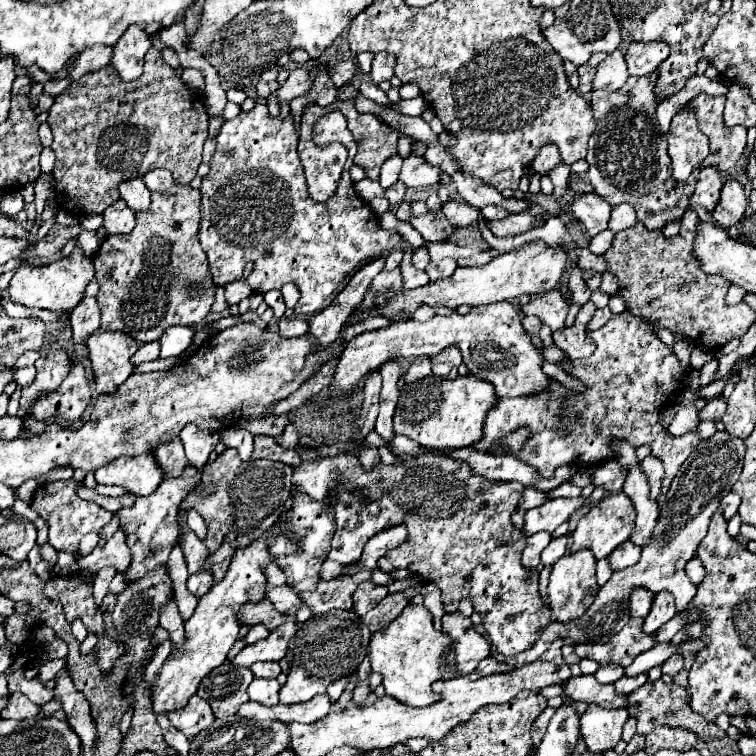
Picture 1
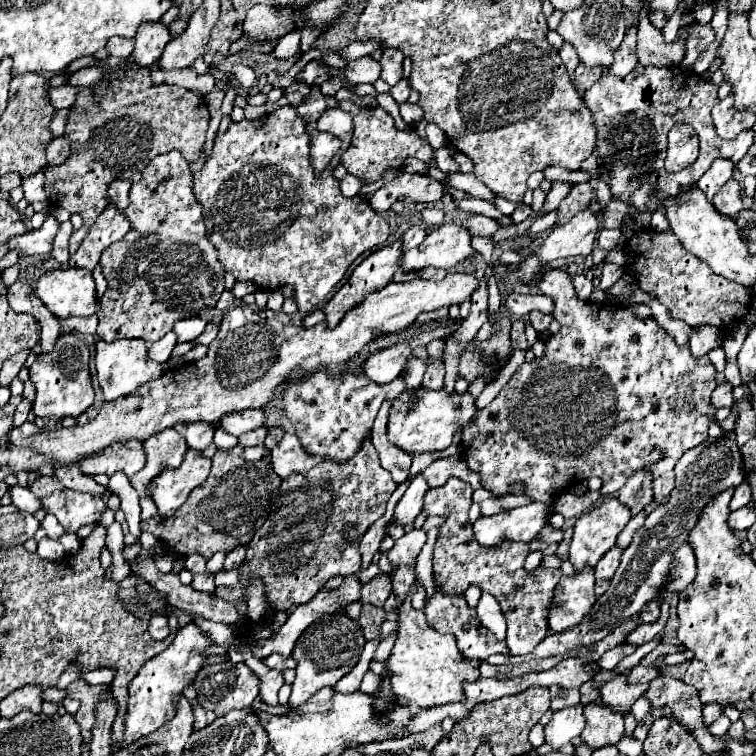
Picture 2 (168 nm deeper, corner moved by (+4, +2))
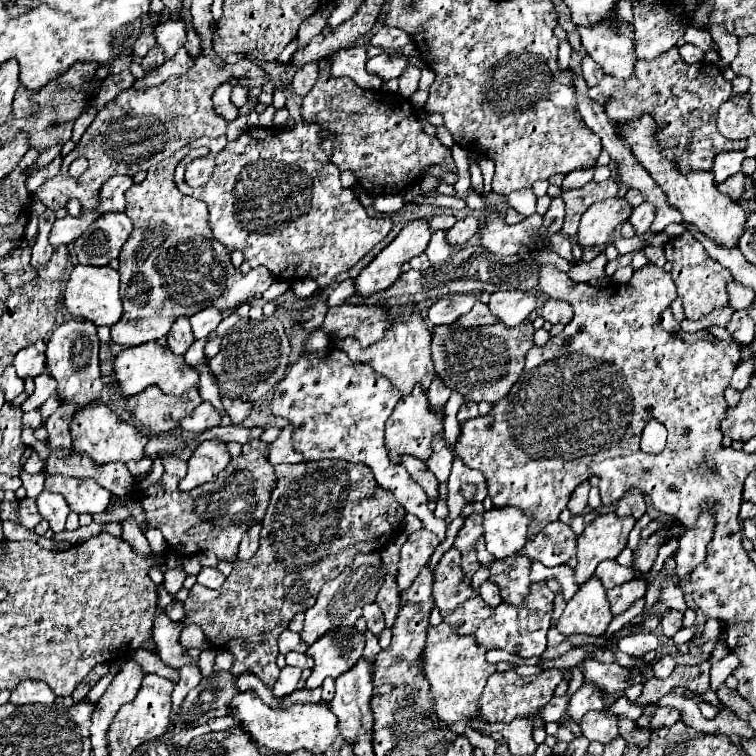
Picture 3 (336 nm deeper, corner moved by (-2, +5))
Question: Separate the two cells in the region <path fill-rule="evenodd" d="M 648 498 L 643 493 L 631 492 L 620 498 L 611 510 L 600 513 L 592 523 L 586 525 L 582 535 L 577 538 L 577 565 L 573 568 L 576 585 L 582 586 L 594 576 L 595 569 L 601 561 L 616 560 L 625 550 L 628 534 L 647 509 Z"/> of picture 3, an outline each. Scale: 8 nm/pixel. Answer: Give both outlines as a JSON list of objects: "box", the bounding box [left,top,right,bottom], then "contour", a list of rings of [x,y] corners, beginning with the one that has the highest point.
[{"box":[611,492,648,519],"contour":[[[631,492],[620,498],[611,511],[614,512],[618,518],[633,518],[640,519],[647,509],[648,498],[643,493]]]},{"box":[573,510,636,586],"contour":[[[609,510],[586,525],[577,538],[578,563],[573,568],[576,585],[582,586],[591,579],[601,561],[616,560],[622,554],[636,521],[633,518],[618,518]]]}]

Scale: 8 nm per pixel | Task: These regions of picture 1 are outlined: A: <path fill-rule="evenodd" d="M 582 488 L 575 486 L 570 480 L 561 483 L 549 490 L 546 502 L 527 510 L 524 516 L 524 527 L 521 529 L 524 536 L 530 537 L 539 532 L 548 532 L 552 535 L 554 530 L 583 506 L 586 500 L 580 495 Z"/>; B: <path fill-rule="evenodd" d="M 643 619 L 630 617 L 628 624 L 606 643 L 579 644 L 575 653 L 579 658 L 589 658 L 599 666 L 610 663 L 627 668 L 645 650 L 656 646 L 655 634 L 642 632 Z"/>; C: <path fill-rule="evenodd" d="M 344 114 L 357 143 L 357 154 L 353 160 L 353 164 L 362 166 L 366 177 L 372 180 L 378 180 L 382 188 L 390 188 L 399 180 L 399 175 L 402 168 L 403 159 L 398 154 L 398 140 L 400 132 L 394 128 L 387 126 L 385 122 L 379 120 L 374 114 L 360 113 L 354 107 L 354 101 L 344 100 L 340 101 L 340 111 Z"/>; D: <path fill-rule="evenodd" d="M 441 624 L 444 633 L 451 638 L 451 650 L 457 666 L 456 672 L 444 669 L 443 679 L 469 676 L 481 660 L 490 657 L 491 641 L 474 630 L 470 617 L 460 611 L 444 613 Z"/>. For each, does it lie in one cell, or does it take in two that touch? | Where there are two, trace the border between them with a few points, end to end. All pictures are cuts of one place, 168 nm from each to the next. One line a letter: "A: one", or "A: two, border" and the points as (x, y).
A: two, border (580, 497), (560, 496), (548, 499)
B: one
C: two, border (397, 155), (392, 155), (381, 166), (379, 180)
D: one

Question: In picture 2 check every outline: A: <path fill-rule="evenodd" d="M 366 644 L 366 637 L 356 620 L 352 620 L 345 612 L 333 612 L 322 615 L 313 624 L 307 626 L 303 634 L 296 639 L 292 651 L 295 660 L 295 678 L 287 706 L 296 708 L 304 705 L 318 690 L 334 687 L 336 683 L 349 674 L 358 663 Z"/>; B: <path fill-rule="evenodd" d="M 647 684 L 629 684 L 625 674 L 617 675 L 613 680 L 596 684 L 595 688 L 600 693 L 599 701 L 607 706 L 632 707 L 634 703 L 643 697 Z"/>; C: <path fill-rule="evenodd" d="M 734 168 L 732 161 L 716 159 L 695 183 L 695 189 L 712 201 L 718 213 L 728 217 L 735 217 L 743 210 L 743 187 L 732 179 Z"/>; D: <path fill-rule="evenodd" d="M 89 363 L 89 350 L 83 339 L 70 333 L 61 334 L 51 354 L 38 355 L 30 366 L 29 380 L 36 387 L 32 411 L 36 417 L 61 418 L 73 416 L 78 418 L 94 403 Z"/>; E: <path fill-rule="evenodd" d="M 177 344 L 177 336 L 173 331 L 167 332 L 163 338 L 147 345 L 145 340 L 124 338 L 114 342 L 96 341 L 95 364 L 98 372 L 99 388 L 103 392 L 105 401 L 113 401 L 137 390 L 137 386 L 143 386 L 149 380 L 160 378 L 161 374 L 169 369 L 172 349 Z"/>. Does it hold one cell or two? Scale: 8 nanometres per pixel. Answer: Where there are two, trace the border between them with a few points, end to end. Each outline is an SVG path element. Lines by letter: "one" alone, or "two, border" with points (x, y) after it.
A: one
B: one
C: two, border (731, 179), (719, 189), (711, 198), (712, 200)
D: one
E: two, border (149, 345), (146, 355), (155, 361), (167, 363)

